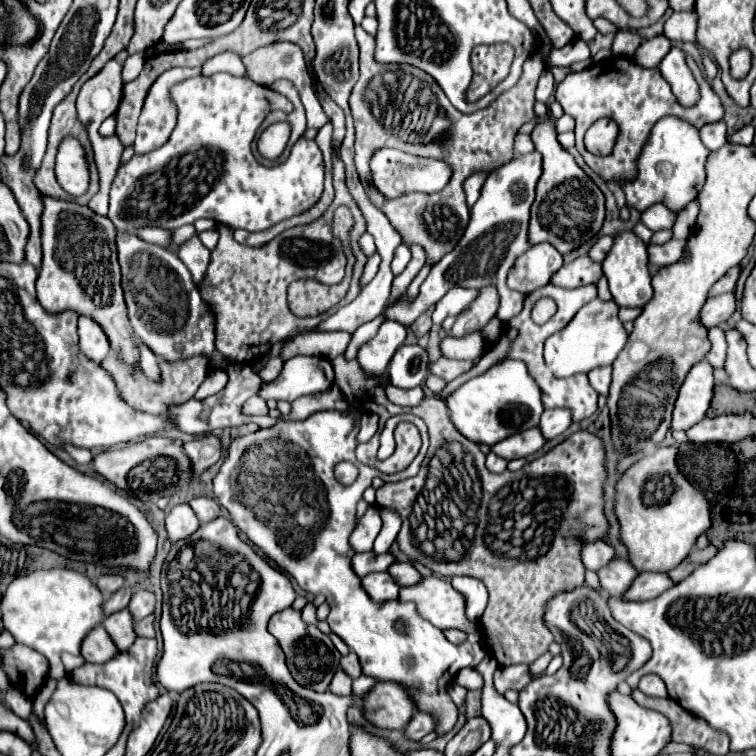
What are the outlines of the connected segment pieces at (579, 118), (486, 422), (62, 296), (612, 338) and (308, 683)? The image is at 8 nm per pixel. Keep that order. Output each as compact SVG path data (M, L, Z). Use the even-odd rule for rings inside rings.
M610 56L602 62L592 64L590 68L586 68L584 72L578 74L568 74L558 86L556 86L556 100L562 104L564 112L570 114L576 120L576 150L584 156L586 164L600 174L606 182L610 180L618 180L618 178L632 178L636 176L636 158L640 154L640 148L644 146L652 126L664 118L664 116L676 116L682 118L690 124L694 124L696 128L702 128L708 122L716 122L722 120L722 104L720 98L714 94L714 90L710 88L708 80L702 76L698 64L694 62L692 56L688 56L688 68L692 70L698 86L700 86L700 100L696 106L692 108L684 108L676 96L670 90L670 84L660 76L658 68L652 70L644 70L640 66L636 66L630 58L616 58ZM598 118L614 118L620 126L620 136L618 136L618 144L614 148L614 152L606 158L594 156L584 148L584 132L590 128L590 124L594 124Z
M504 360L488 368L484 374L464 382L452 396L448 396L446 406L454 428L464 438L486 446L492 446L520 430L538 426L540 414L544 412L540 388L528 374L526 364L520 360Z
M50 196L40 198L44 204L40 216L44 260L36 280L40 304L48 314L74 310L76 314L84 314L96 320L100 328L104 328L104 334L110 340L110 348L118 354L120 362L136 364L140 360L140 350L126 314L126 304L120 288L114 224L108 218L94 214L88 206Z
M590 300L584 304L578 314L572 318L568 328L562 332L556 332L556 336L550 336L544 346L544 358L550 370L558 378L568 378L578 372L590 372L596 366L606 366L616 360L620 350L626 346L628 334L618 318L618 306L614 300Z
M286 608L282 612L276 612L270 622L268 622L268 632L278 640L278 644L282 646L284 654L286 654L286 666L292 674L292 678L306 688L312 688L316 692L326 692L328 684L336 672L338 660L340 660L340 652L336 650L336 646L332 644L330 636L322 634L318 630L318 626L314 624L306 624L300 618L300 612L294 608ZM316 676L320 676L320 684L316 684Z

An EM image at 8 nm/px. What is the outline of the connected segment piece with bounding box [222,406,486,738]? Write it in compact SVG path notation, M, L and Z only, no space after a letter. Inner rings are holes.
M348 406L348 412L338 412L338 410L316 412L310 418L300 420L300 422L278 422L272 428L258 430L254 434L236 438L230 444L228 458L222 466L222 474L228 474L232 480L232 498L224 504L224 508L232 514L232 522L248 536L248 540L254 542L284 572L288 572L298 582L298 586L302 590L306 590L310 594L326 596L326 602L330 606L330 614L328 614L326 622L330 624L332 632L336 636L340 636L352 652L358 654L364 676L372 676L376 682L400 684L402 688L406 688L412 702L416 702L416 712L432 712L432 716L436 716L436 714L440 716L440 720L436 720L438 726L434 730L436 736L440 738L446 732L450 732L458 720L456 704L452 704L452 700L448 696L448 684L452 684L452 680L460 668L466 668L466 666L476 668L476 664L480 664L480 660L486 656L484 642L480 644L480 632L476 630L476 632L468 634L466 642L456 646L446 640L442 630L434 628L424 618L420 618L414 604L410 604L410 602L406 604L406 602L398 602L398 600L376 604L374 600L368 598L368 594L360 586L360 578L354 574L354 570L350 566L352 554L350 554L350 544L348 544L348 536L354 530L356 504L362 498L362 492L372 484L374 477L380 477L384 482L397 482L402 478L414 476L420 470L420 464L428 450L428 432L426 432L426 424L418 416L398 414L398 416L389 418L381 433L380 452L377 452L377 457L380 460L386 460L388 456L392 456L392 452L396 448L392 432L394 432L396 424L402 420L416 424L416 428L422 434L422 448L406 470L402 470L398 474L385 474L378 472L376 468L370 468L366 464L358 462L358 458L354 454L356 432L358 432L356 420L358 418L360 418L360 410L354 410L352 406ZM338 462L352 462L360 470L358 478L350 486L344 486L334 478L334 466ZM396 622L404 624L404 632L396 630Z

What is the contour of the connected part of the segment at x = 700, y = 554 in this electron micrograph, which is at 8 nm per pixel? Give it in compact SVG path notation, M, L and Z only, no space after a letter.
M708 544L704 550L692 550L676 568L672 568L672 572L668 572L668 576L670 576L670 580L674 580L674 582L678 582L678 580L682 580L682 578L686 578L696 566L700 566L704 560L710 560L714 554L716 554L716 546L712 546L712 544Z

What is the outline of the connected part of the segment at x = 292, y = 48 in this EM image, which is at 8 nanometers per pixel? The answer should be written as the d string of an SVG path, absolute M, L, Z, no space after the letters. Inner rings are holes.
M276 42L276 44L270 44L266 48L258 48L256 52L244 56L242 62L246 66L246 78L250 78L252 82L256 82L260 86L274 84L280 78L280 74L282 74L282 78L290 80L298 88L302 104L306 108L306 118L308 118L310 128L320 130L328 122L328 116L324 114L324 110L322 110L322 106L320 106L320 102L318 102L318 98L314 94L314 82L312 82L312 76L310 76L308 68L306 68L302 50L298 48L298 45L290 42Z

